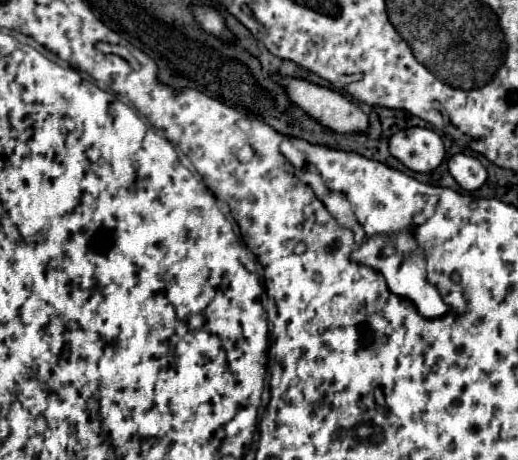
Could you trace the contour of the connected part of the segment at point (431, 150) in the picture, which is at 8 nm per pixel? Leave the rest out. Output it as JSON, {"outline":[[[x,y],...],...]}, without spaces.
{"outline":[[[431,128],[399,130],[387,144],[389,152],[413,172],[431,172],[445,158],[443,140]]]}

